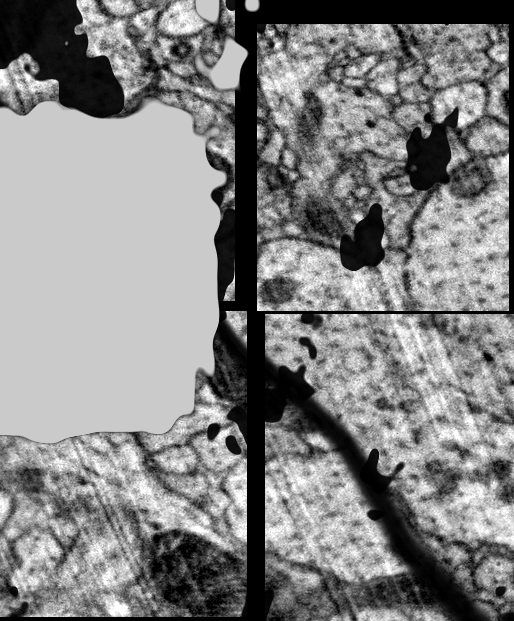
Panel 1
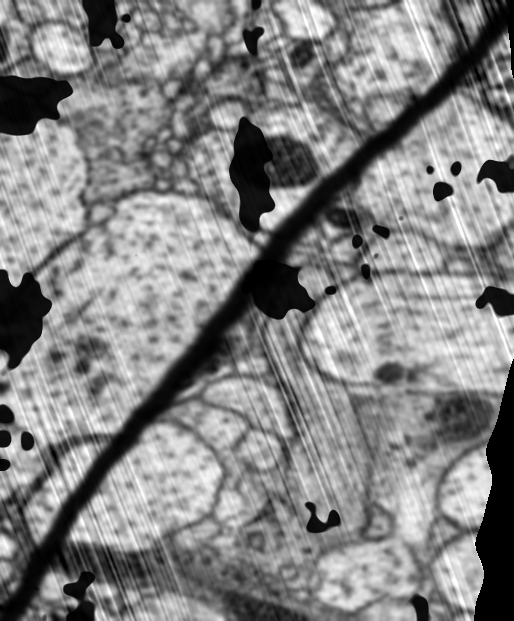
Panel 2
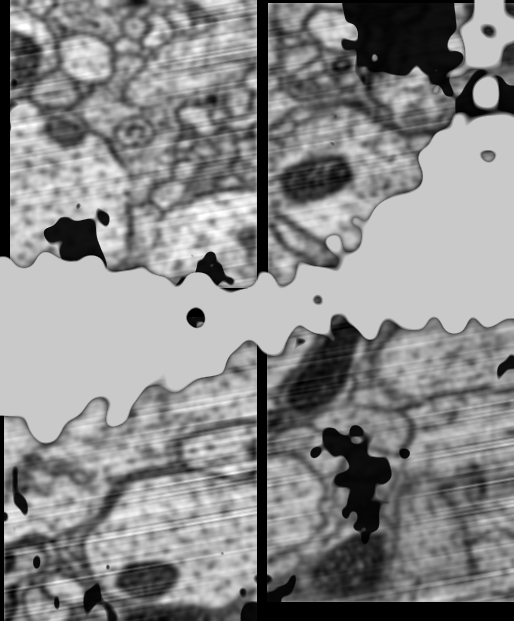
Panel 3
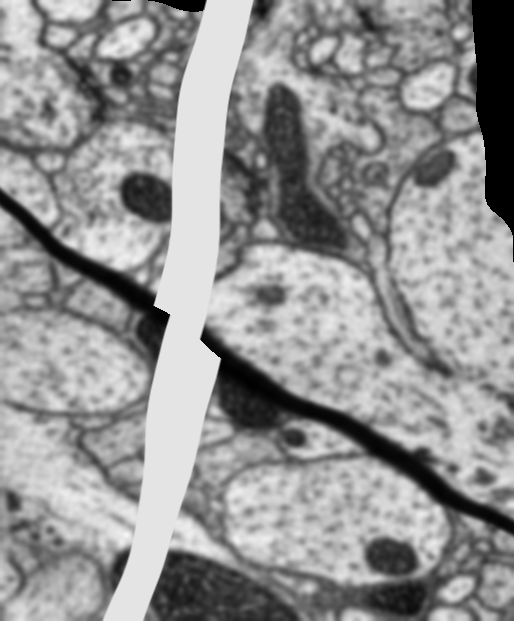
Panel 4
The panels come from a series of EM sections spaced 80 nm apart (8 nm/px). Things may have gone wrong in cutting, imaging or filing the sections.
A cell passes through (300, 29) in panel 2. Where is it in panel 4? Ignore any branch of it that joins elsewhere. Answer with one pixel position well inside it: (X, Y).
(126, 41)

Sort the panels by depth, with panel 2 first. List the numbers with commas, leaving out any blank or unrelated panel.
2, 3, 1, 4

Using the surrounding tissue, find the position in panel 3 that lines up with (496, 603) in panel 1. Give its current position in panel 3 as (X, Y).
(21, 585)

